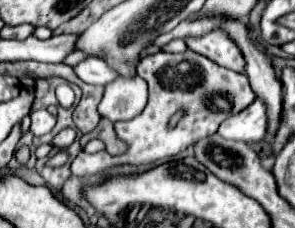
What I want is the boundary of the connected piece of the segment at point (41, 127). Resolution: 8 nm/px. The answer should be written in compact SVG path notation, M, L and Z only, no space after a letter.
M40 109L40 111L32 113L32 115L30 115L30 119L32 119L30 131L32 131L34 135L46 135L46 133L50 133L50 131L52 131L52 127L56 125L56 117L54 117L54 115L50 115L50 113L48 113L48 111L44 111L44 109Z

